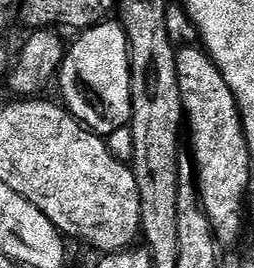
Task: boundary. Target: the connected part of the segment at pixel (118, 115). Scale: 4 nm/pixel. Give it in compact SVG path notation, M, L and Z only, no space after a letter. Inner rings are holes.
M104 21L95 27L86 28L75 44L66 48L63 65L57 76L57 87L63 94L62 106L82 127L88 127L94 135L104 137L114 130L128 126L131 121L131 58L129 57L129 41L125 37L123 27L117 21Z

